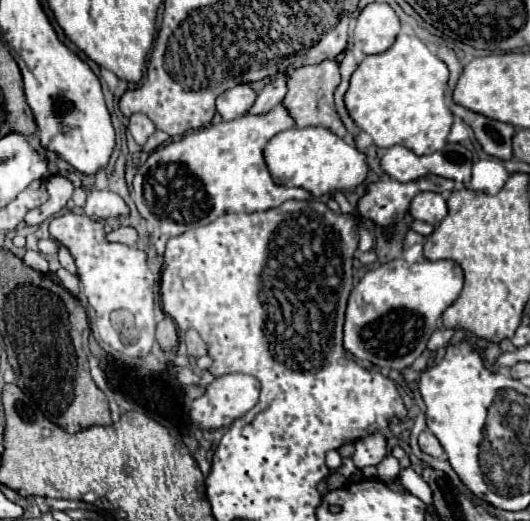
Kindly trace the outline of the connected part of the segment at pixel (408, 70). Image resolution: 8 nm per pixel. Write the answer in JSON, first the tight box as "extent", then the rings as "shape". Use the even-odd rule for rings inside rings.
{"extent":[345,34,453,156],"shape":[[[399,34],[395,44],[375,56],[365,56],[363,62],[357,66],[357,70],[351,76],[349,90],[345,92],[345,108],[353,122],[371,134],[373,142],[379,148],[391,148],[395,144],[403,144],[405,148],[411,148],[417,156],[425,156],[427,152],[437,152],[447,144],[447,136],[453,124],[453,114],[449,108],[451,98],[447,98],[447,86],[449,70],[445,62],[441,62],[433,52],[417,38]]]}

